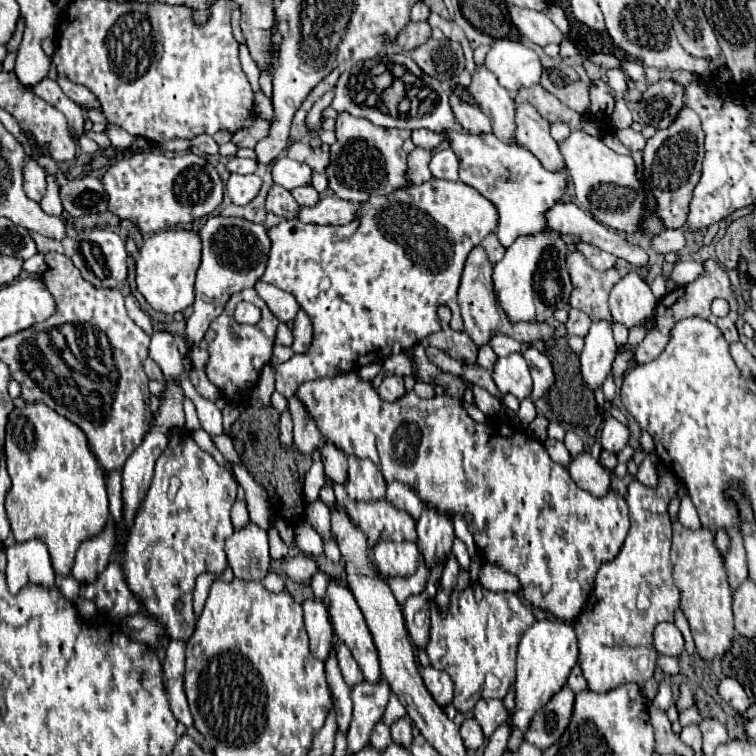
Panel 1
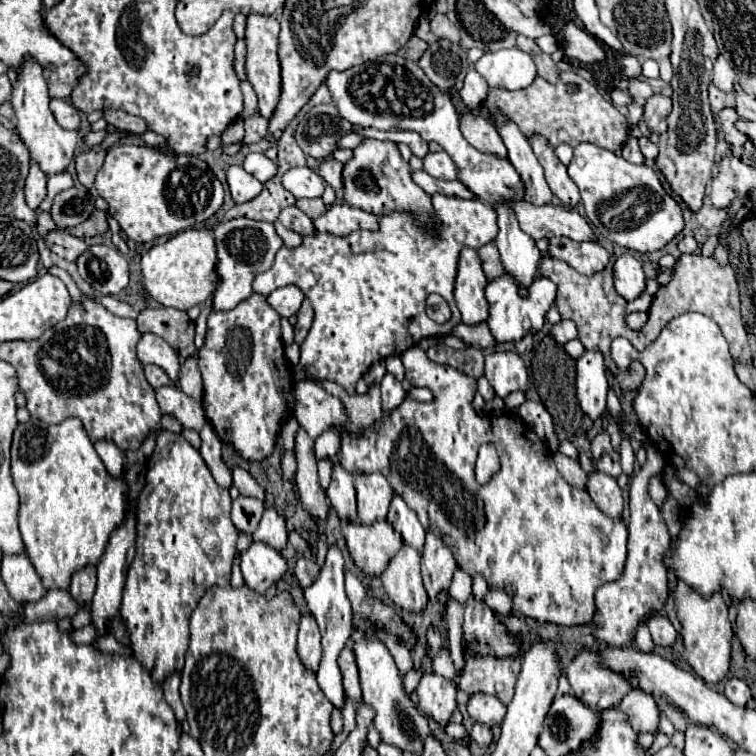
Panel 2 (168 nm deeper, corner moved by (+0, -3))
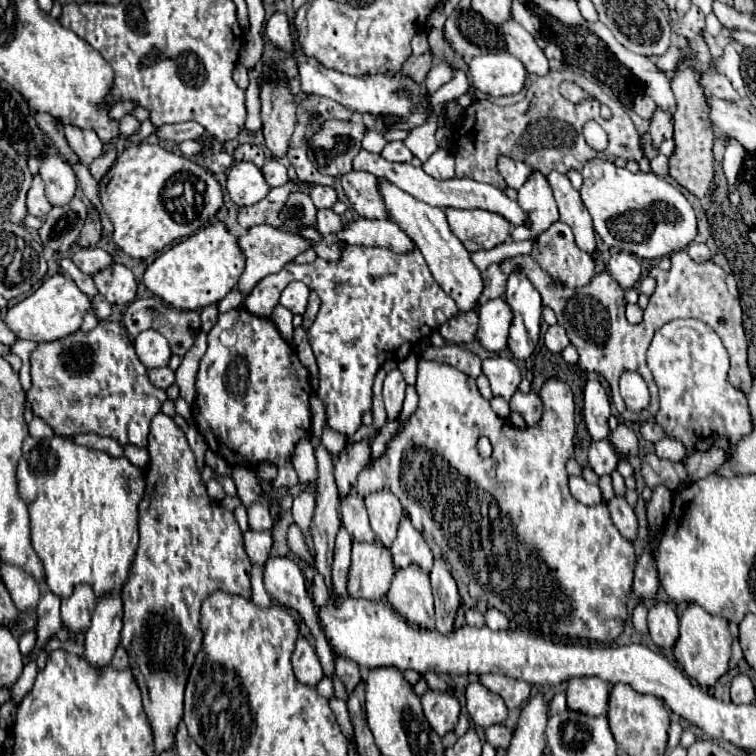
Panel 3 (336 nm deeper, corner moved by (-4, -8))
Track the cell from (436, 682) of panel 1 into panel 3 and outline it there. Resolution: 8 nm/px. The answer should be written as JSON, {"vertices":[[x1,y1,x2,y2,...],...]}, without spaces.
{"vertices":[[429,690,423,694,421,704,423,704,427,722,439,736,443,736,455,728,457,718,459,718,459,702,455,696,447,694,447,692]]}

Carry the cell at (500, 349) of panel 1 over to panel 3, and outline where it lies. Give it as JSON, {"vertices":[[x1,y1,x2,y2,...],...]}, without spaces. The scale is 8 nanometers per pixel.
{"vertices":[[459,312,455,316,451,316,451,320,447,320,447,324,441,324,437,328,437,332,445,338,445,342,453,342,453,344,467,344,471,340,475,340,477,334,477,312]]}

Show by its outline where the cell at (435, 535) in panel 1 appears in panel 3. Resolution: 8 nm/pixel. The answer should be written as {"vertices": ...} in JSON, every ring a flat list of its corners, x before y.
{"vertices":[[437,558,431,570,431,586,433,586,433,596,435,596,435,614,437,614,437,630,441,634,447,634,453,630,455,614,459,610,459,592,457,584,447,570,443,558]]}

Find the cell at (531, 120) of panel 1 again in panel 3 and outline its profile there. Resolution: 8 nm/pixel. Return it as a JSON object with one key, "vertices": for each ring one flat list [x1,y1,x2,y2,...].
{"vertices":[[551,172,547,176,547,180,553,190,557,208,559,208,559,220,565,222,567,226,571,226,571,230,575,234,575,244,583,252,591,254,595,250,595,232,593,232,591,216,579,196,579,192,571,186,571,182,565,174]]}

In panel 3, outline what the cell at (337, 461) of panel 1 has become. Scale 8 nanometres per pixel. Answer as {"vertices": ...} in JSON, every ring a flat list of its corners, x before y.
{"vertices":[[351,492,347,498,341,500,341,522,355,540,375,542,375,534,369,526,367,510,363,504,363,496]]}

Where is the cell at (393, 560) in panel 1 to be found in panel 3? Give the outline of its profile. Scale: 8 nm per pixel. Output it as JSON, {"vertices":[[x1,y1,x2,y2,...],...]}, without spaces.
{"vertices":[[411,564,411,566,395,572,395,576,391,580,391,588,387,592,387,602,411,626,435,628,429,574,425,574,417,564]]}

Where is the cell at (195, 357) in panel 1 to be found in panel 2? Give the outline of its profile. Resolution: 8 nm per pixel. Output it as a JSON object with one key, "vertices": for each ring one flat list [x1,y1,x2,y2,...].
{"vertices":[[173,307,145,309,137,317,141,333,155,333,163,337,181,357,197,357,199,351,193,345,195,323,187,317,185,311]]}

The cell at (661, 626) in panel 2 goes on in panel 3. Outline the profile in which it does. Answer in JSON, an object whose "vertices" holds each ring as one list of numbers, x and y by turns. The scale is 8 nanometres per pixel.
{"vertices":[[655,602,649,608,647,626,649,626,651,640,661,648,673,648,673,644,679,638,677,614,671,608,671,604,667,604,667,602]]}

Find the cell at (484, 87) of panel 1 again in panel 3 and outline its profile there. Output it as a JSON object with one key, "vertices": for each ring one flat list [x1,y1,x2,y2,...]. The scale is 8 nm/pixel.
{"vertices":[[533,172,533,176,519,190,517,204,523,208,523,212,527,212,529,222,511,228,509,238,513,242,533,240,539,234,543,234,553,222,559,220,557,204,553,200,547,178,541,172]]}

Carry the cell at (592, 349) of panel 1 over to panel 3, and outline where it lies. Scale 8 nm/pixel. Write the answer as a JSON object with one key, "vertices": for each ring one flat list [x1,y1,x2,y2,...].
{"vertices":[[589,380,585,386,585,404,583,404,583,416,587,430,593,440,607,440,609,438,609,426,607,418,611,414,611,404,605,388,599,380]]}

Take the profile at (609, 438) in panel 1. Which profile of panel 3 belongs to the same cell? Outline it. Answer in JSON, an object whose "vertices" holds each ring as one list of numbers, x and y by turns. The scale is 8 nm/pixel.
{"vertices":[[609,440,591,442,591,446,589,446,589,466,595,470,597,476,611,474,617,466,617,460,619,458,617,458]]}

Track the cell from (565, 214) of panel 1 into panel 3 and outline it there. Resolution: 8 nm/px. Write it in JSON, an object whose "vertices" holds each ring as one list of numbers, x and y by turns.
{"vertices":[[361,150,355,160,353,160,353,170,363,170,369,174,375,174,377,178,383,178,391,184,395,184,397,188,401,188,403,192,411,194,413,198,427,202,431,206,437,208,481,208,481,210,489,210,489,212,497,212,503,218,507,218,513,226,527,222,525,212,519,208,519,204,515,200,509,200,505,196,505,192,501,192,499,188,491,186,491,184,483,184,483,182,475,182,471,178,451,178,451,180,435,180,431,176,427,176,421,168,407,164,395,164,389,160,383,160,381,154,373,154,367,150]]}

